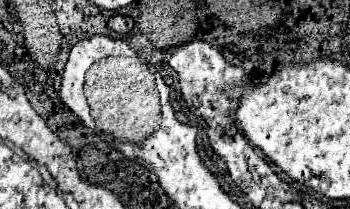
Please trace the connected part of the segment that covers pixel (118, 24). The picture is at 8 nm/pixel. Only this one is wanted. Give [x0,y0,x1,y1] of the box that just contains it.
[107,16,133,34]

